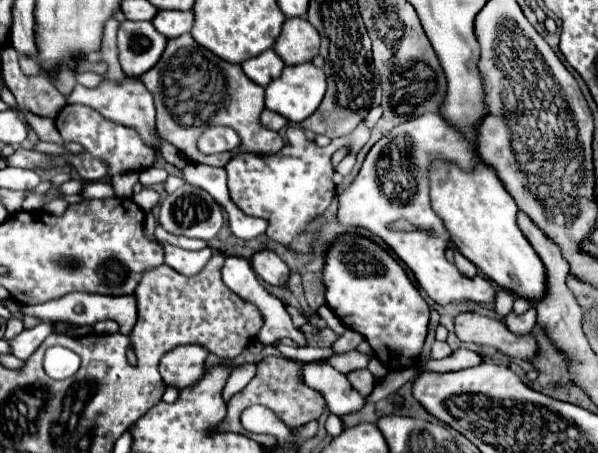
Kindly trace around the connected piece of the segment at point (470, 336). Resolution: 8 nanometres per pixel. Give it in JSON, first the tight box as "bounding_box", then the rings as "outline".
{"bounding_box":[455,312,539,362],"outline":[[[467,312],[467,314],[461,314],[455,318],[455,334],[461,342],[491,346],[511,358],[519,358],[525,362],[535,360],[539,346],[533,334],[517,336],[509,332],[509,328],[497,318],[489,318],[473,312]]]}

